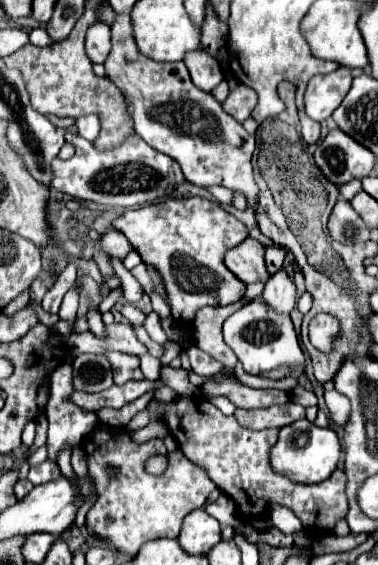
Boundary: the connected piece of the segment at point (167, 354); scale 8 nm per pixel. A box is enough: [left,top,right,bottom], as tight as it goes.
[160,342,182,365]

